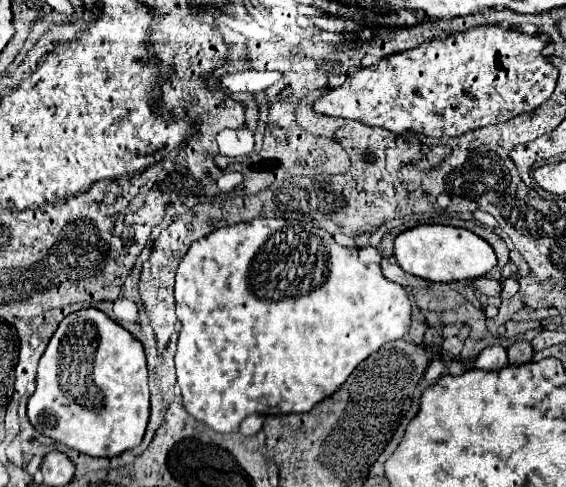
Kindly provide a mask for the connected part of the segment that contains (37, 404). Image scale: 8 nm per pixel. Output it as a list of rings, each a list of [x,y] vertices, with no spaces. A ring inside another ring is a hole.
[[[101,310],[69,314],[39,360],[37,390],[27,402],[29,422],[45,436],[97,458],[119,456],[141,444],[149,420],[143,346]]]

